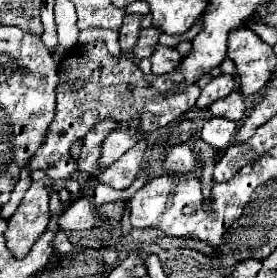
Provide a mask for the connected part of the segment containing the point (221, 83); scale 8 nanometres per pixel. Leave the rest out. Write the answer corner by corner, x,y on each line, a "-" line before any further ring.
220,74
220,76
212,78
202,88
202,94
198,98
198,106
208,108
212,102
216,102
220,98
226,98
234,90
234,86
236,86
236,82
234,82
234,76
230,76
230,74

